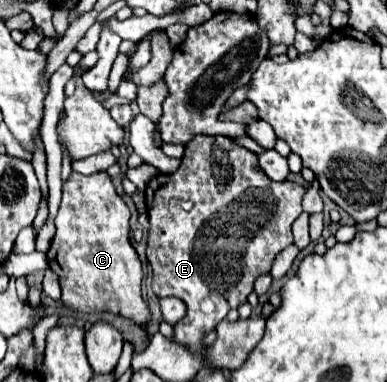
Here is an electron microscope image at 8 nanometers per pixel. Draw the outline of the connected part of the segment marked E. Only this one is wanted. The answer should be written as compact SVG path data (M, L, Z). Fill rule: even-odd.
M196 136L192 138L192 142L188 142L186 146L186 152L182 156L182 164L180 168L174 172L174 174L158 174L154 176L150 182L148 182L148 188L144 192L146 196L146 210L148 210L148 216L150 216L150 232L148 232L148 248L146 248L146 256L148 256L148 262L152 266L152 290L156 296L178 296L184 300L186 308L188 308L188 314L186 318L182 318L182 322L178 322L174 326L174 342L178 344L186 344L192 352L198 352L198 350L204 350L204 336L206 333L214 330L220 320L224 320L224 316L228 314L228 310L232 308L238 308L242 302L246 302L248 294L254 290L254 280L260 276L260 274L266 274L270 272L272 268L272 262L276 258L276 254L280 250L284 250L286 246L292 244L292 222L300 216L302 212L302 196L306 192L304 186L296 184L296 182L272 182L268 180L268 176L260 170L260 164L256 162L258 154L254 154L252 150L236 144L234 138L228 138L228 136ZM182 202L192 202L192 210L184 210L180 204Z

